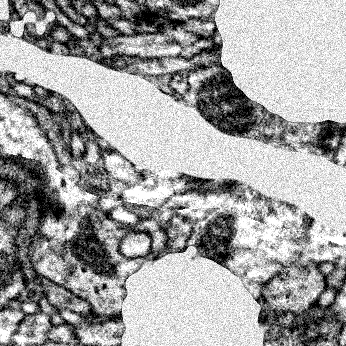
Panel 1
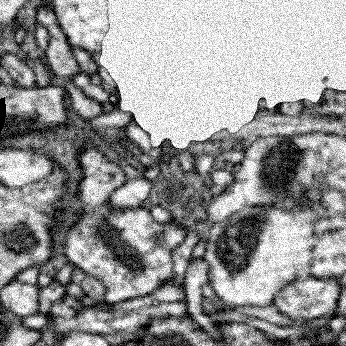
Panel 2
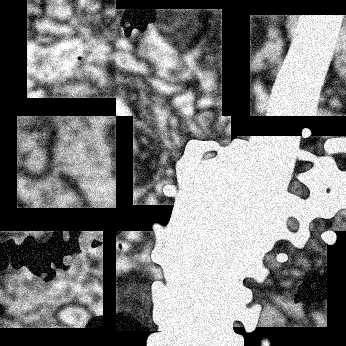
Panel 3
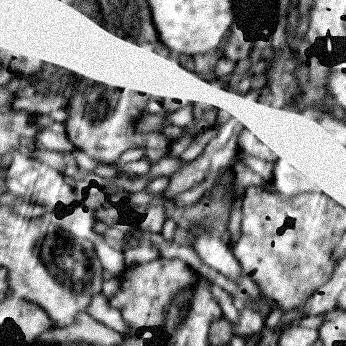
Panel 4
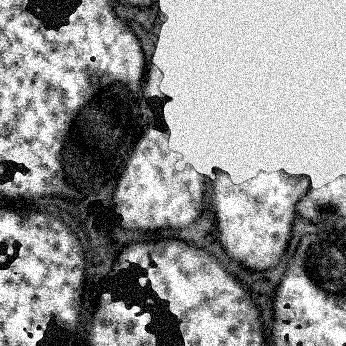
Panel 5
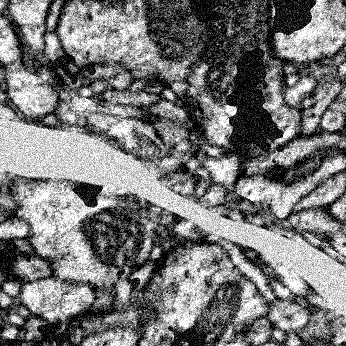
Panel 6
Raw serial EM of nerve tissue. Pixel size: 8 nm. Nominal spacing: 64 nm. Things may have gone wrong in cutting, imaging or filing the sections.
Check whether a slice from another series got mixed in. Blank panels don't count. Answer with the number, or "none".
5

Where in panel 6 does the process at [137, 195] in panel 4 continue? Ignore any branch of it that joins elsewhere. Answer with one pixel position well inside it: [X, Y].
[252, 190]

